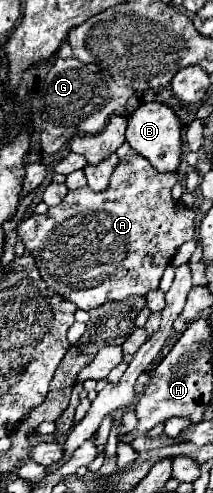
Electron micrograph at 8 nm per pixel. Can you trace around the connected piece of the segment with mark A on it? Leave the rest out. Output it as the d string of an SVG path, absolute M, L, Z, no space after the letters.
M133 155L131 161L121 161L115 167L109 189L95 193L85 185L69 191L67 197L57 207L49 207L45 215L31 215L21 221L17 235L35 257L43 281L83 311L97 309L109 301L123 301L131 295L147 295L147 291L159 287L163 271L179 245L195 239L195 209L171 197L175 183L175 173L159 173L145 157Z

